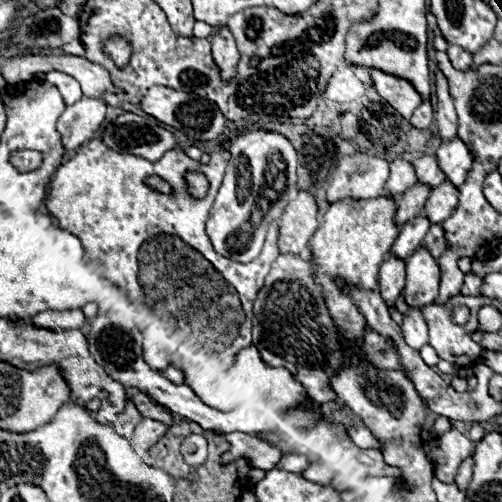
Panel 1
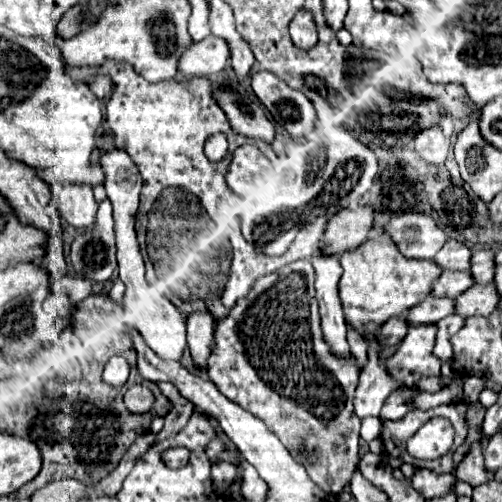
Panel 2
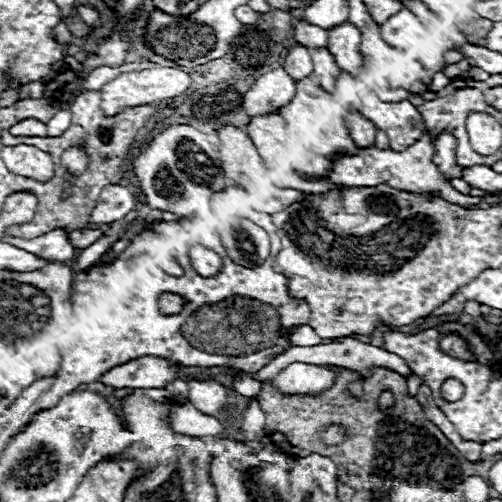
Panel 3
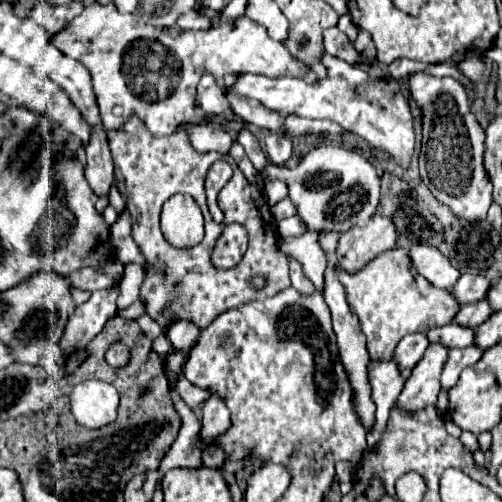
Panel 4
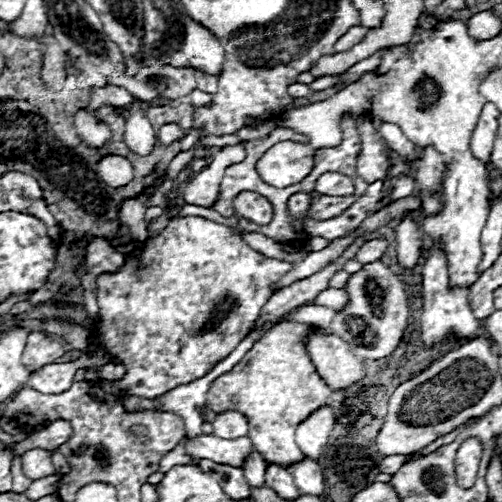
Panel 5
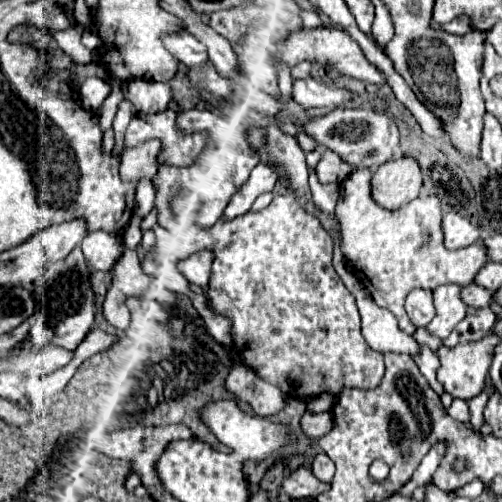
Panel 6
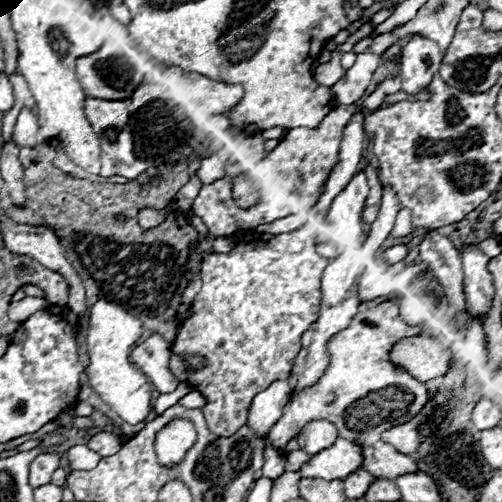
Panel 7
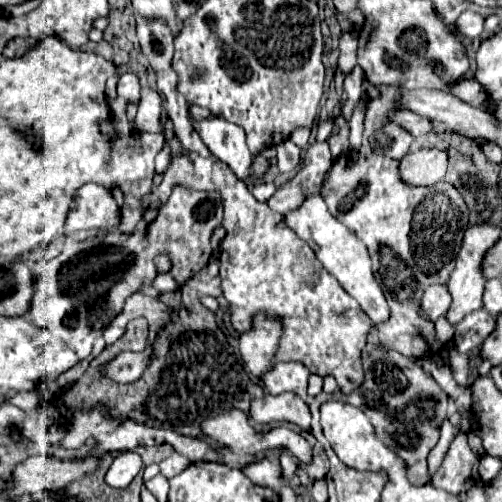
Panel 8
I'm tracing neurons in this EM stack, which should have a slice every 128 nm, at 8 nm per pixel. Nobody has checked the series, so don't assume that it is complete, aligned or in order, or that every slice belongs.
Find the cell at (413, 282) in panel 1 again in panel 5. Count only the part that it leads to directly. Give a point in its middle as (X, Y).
(235, 453)

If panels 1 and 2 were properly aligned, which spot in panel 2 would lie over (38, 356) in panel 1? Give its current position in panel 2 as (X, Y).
(24, 220)

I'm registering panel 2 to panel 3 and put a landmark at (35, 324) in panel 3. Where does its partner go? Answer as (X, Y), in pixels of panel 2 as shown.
(151, 55)

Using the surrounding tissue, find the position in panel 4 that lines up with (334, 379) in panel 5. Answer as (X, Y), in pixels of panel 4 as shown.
(400, 233)

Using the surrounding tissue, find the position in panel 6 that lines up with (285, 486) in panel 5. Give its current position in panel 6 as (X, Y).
(488, 274)

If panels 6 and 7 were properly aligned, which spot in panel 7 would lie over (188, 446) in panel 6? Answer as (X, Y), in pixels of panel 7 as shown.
(70, 312)

